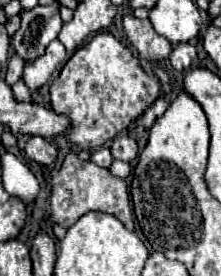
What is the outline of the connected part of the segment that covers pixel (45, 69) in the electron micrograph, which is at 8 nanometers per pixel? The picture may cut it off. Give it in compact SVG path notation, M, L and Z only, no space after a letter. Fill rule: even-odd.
M54 40L46 52L34 60L28 60L28 64L24 66L24 76L22 80L26 82L26 86L34 92L38 90L42 84L46 84L54 72L54 68L66 60L66 50L62 46L60 40Z

